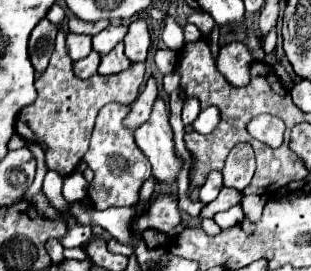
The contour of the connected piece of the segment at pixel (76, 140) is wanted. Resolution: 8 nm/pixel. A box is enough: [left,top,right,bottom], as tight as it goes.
[17,29,145,177]

